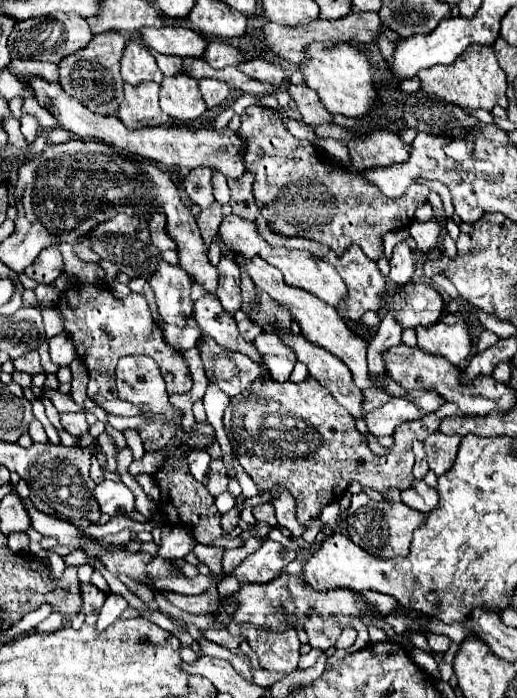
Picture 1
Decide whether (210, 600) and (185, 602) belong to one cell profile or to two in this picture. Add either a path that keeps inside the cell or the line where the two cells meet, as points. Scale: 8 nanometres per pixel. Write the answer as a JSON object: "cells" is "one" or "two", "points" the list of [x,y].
{"cells":"one","points":[[197,606]]}

